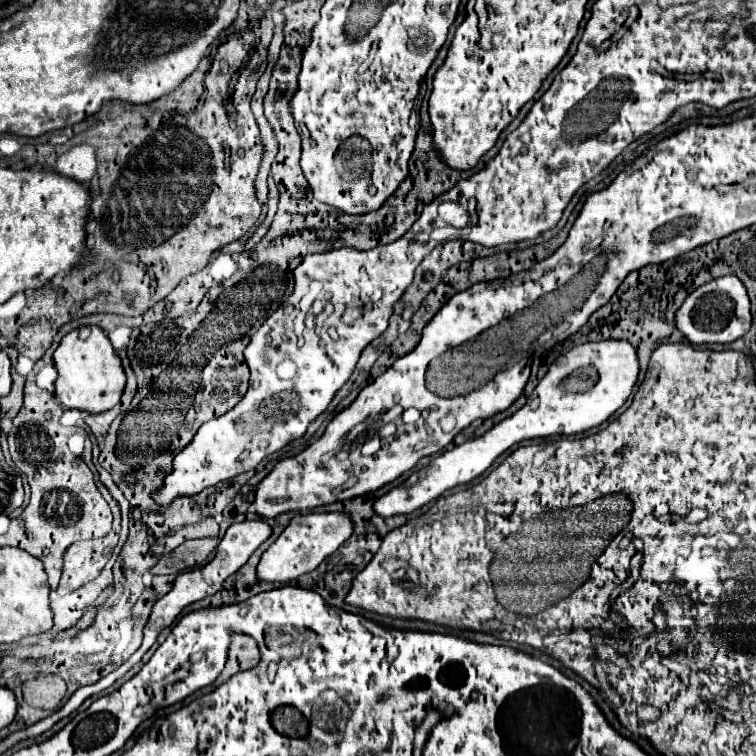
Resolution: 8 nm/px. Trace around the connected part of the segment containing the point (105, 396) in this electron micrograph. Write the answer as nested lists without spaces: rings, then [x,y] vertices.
[[[91,325],[87,339],[79,339],[77,331],[67,333],[53,353],[53,365],[57,369],[55,397],[67,409],[81,409],[87,413],[103,413],[117,405],[125,389],[125,373],[119,355],[113,351],[109,337],[103,329]]]

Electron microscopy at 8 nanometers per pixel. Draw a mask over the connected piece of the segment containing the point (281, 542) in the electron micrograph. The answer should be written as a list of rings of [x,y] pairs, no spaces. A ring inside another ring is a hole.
[[[311,511],[297,513],[279,539],[263,553],[257,577],[259,581],[277,581],[287,583],[301,577],[303,573],[313,571],[325,557],[329,557],[341,543],[345,543],[353,533],[353,521],[345,511]]]

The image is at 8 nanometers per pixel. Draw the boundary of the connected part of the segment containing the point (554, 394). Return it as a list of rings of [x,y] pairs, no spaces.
[[[605,339],[573,347],[549,367],[545,377],[535,387],[533,395],[517,413],[493,425],[485,435],[469,439],[453,447],[451,451],[441,453],[427,467],[421,467],[419,471],[411,473],[407,481],[393,487],[387,495],[375,501],[377,513],[381,513],[383,517],[393,517],[421,509],[423,505],[435,501],[455,485],[469,483],[475,477],[483,475],[501,453],[505,453],[511,445],[523,439],[549,437],[555,433],[577,435],[581,431],[599,427],[627,401],[627,397],[633,391],[633,385],[637,383],[637,377],[639,377],[637,349],[625,339]]]

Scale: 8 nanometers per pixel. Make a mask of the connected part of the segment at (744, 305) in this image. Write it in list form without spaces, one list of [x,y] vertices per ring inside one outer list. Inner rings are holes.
[[[725,275],[713,279],[699,289],[695,289],[681,309],[675,315],[677,329],[691,341],[691,343],[731,343],[743,337],[751,329],[751,301],[747,295],[745,285],[735,275]]]

